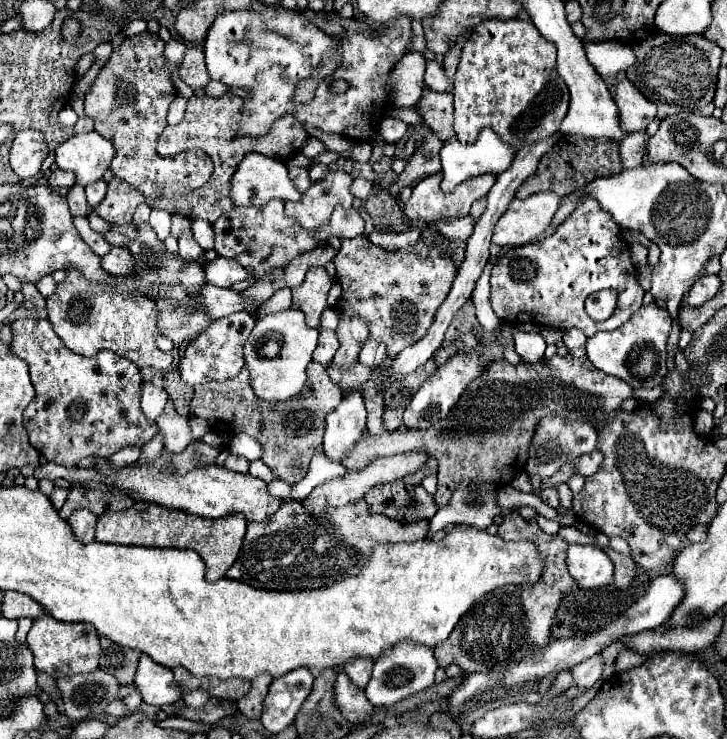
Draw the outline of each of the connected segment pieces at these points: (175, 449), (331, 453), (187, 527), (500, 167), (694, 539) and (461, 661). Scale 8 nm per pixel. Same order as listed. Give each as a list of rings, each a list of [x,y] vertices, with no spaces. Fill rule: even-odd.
[[[177,413],[169,415],[161,415],[157,419],[159,425],[159,435],[163,437],[163,449],[171,451],[171,453],[179,453],[183,451],[183,447],[187,447],[191,443],[191,429],[189,429],[189,421],[185,417],[179,417]]]
[[[347,393],[339,407],[327,415],[323,451],[331,461],[341,463],[355,447],[365,429],[365,403],[361,393]]]
[[[139,501],[131,509],[125,509],[119,513],[107,513],[99,517],[95,541],[117,543],[117,545],[193,549],[203,557],[207,565],[207,571],[205,571],[207,581],[217,581],[235,563],[245,537],[245,529],[247,529],[247,521],[243,515],[231,515],[221,519],[201,519],[199,515],[191,515],[179,509],[165,509],[161,505]]]
[[[483,129],[477,137],[477,141],[473,145],[461,145],[457,141],[457,137],[451,137],[445,141],[445,145],[441,147],[441,173],[443,173],[443,181],[441,181],[441,189],[443,191],[453,191],[459,183],[483,175],[483,173],[493,173],[499,175],[505,169],[509,169],[513,157],[515,157],[515,149],[511,149],[509,145],[503,145],[503,141],[499,141],[497,133],[493,129]]]
[[[695,525],[689,529],[687,533],[687,539],[691,543],[703,543],[707,539],[707,525]]]
[[[507,511],[505,515],[505,539],[529,541],[537,547],[545,569],[537,583],[533,585],[503,585],[483,599],[479,599],[451,631],[451,637],[435,647],[435,657],[439,667],[457,663],[465,673],[475,671],[503,671],[511,663],[529,657],[535,649],[547,647],[551,643],[551,625],[555,611],[563,599],[577,589],[577,583],[567,571],[567,543],[557,535],[547,535],[539,529],[535,519],[525,521],[517,511]]]

